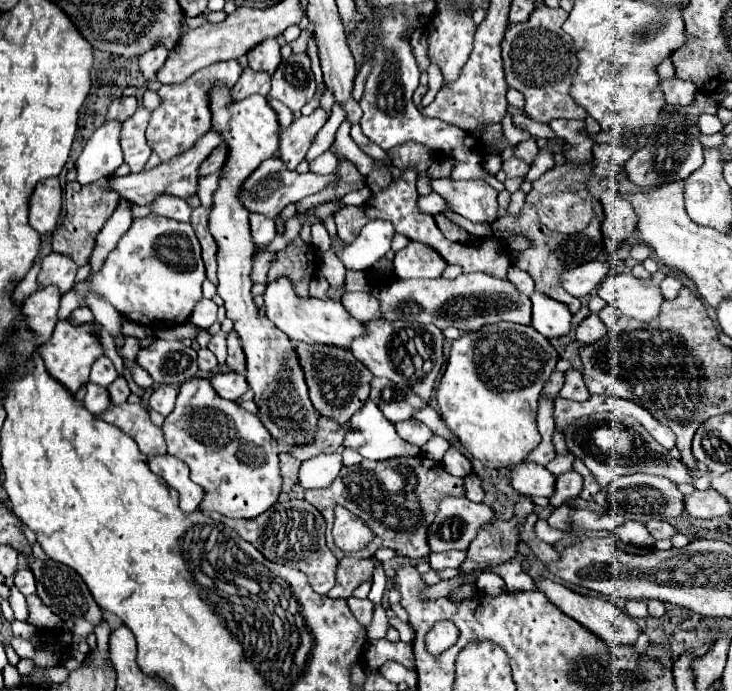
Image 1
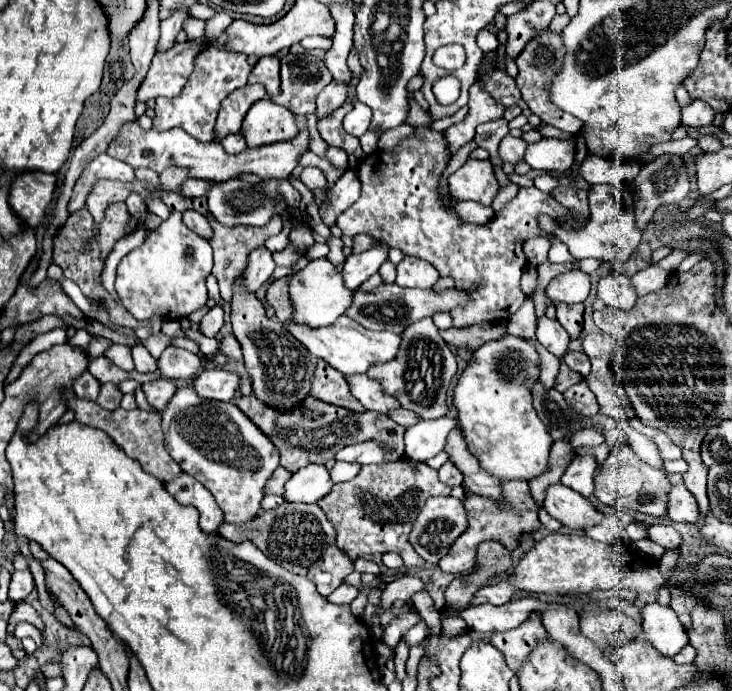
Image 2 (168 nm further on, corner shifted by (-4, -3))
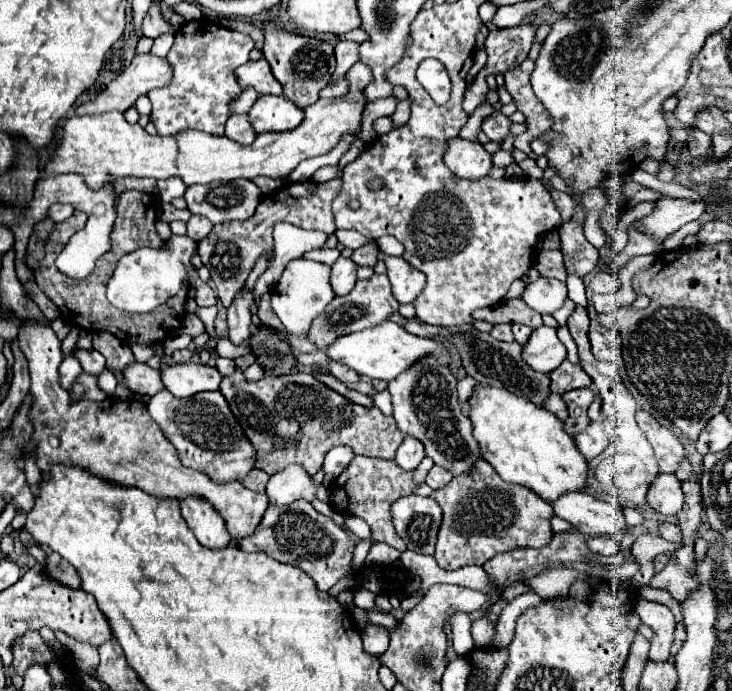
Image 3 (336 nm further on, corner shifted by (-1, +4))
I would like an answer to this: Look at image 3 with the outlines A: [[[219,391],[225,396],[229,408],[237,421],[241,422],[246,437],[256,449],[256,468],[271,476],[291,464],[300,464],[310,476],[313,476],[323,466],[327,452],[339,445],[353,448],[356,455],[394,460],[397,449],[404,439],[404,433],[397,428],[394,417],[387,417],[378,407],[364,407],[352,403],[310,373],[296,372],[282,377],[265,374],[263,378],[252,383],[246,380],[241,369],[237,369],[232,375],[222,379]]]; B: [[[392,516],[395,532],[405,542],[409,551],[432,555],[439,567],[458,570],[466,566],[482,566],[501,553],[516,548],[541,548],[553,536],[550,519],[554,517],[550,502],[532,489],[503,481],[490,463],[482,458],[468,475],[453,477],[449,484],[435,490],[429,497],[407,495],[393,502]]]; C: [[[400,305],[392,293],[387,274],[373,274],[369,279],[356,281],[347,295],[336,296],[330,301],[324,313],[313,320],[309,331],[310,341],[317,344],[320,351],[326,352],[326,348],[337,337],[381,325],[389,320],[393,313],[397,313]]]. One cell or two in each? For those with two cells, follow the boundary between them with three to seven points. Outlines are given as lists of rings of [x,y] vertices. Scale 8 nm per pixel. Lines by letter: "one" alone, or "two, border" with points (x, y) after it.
A: one
B: two, border (432, 496), (442, 512), (432, 555)
C: one

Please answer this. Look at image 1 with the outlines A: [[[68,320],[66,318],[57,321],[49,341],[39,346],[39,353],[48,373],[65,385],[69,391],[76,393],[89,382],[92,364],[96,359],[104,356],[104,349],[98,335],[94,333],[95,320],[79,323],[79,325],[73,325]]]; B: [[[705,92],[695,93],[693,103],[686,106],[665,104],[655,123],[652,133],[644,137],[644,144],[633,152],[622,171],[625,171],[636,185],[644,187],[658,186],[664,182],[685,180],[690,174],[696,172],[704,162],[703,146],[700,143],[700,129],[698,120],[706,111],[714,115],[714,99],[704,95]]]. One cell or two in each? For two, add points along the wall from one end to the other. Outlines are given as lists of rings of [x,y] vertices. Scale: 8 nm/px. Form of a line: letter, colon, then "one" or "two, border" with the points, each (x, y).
A: one
B: one

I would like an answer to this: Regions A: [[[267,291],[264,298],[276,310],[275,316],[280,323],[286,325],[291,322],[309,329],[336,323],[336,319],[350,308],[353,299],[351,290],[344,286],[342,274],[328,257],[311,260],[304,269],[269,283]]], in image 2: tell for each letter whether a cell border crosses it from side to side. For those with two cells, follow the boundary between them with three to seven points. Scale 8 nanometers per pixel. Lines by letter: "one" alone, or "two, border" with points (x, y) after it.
A: two, border (293, 273), (288, 281), (287, 289), (288, 303), (292, 309), (289, 321)

